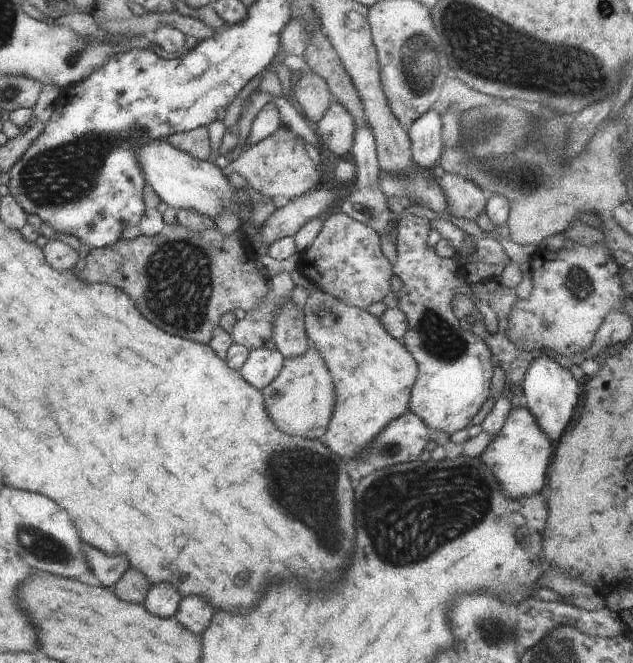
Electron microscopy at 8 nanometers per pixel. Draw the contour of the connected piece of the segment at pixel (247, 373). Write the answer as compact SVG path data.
M259 348L259 350L250 351L249 358L240 373L249 381L249 384L265 390L271 386L281 370L285 366L286 358L281 351Z

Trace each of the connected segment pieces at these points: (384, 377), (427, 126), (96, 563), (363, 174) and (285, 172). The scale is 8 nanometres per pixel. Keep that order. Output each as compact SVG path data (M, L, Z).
M321 292L309 295L303 309L308 338L324 357L325 364L328 364L332 372L333 384L336 385L336 411L333 412L327 434L320 439L333 449L333 452L352 463L393 420L401 418L410 410L412 389L417 382L420 368L413 353L409 352L404 343L397 340L381 324L379 317L365 309L345 304L345 301Z
M431 111L409 126L413 156L419 168L428 173L440 166L444 150L443 113Z
M89 543L83 544L83 552L85 552L85 556L88 556L89 568L91 568L95 580L105 588L113 586L113 584L115 586L130 569L127 556L119 556L119 554L109 556Z
M365 124L361 128L357 127L352 154L357 165L356 181L344 203L337 204L337 210L376 229L381 236L387 235L390 232L389 226L391 226L393 212L389 210L388 197L383 194L383 190L379 186L379 174L381 174L382 168L379 162L375 133L370 124Z
M286 125L281 126L273 136L269 136L257 144L245 148L239 158L221 168L223 176L231 172L239 172L247 178L248 186L256 192L270 198L297 198L309 190L319 188L322 173L317 170L317 164L311 160L305 140L291 131Z

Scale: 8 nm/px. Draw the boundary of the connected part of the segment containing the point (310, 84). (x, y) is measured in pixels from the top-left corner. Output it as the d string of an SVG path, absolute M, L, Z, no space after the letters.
M313 70L305 71L296 82L294 98L302 107L305 118L316 124L325 118L333 100L329 85Z

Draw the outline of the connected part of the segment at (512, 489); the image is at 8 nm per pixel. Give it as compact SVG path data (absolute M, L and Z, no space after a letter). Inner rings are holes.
M517 406L517 408L510 408L503 428L499 430L499 436L490 440L481 452L479 460L485 468L489 468L493 476L497 476L497 482L501 484L500 489L501 492L505 492L505 496L521 498L541 490L549 454L551 454L549 438L539 430L537 421L533 420L533 416L527 412L527 409Z

